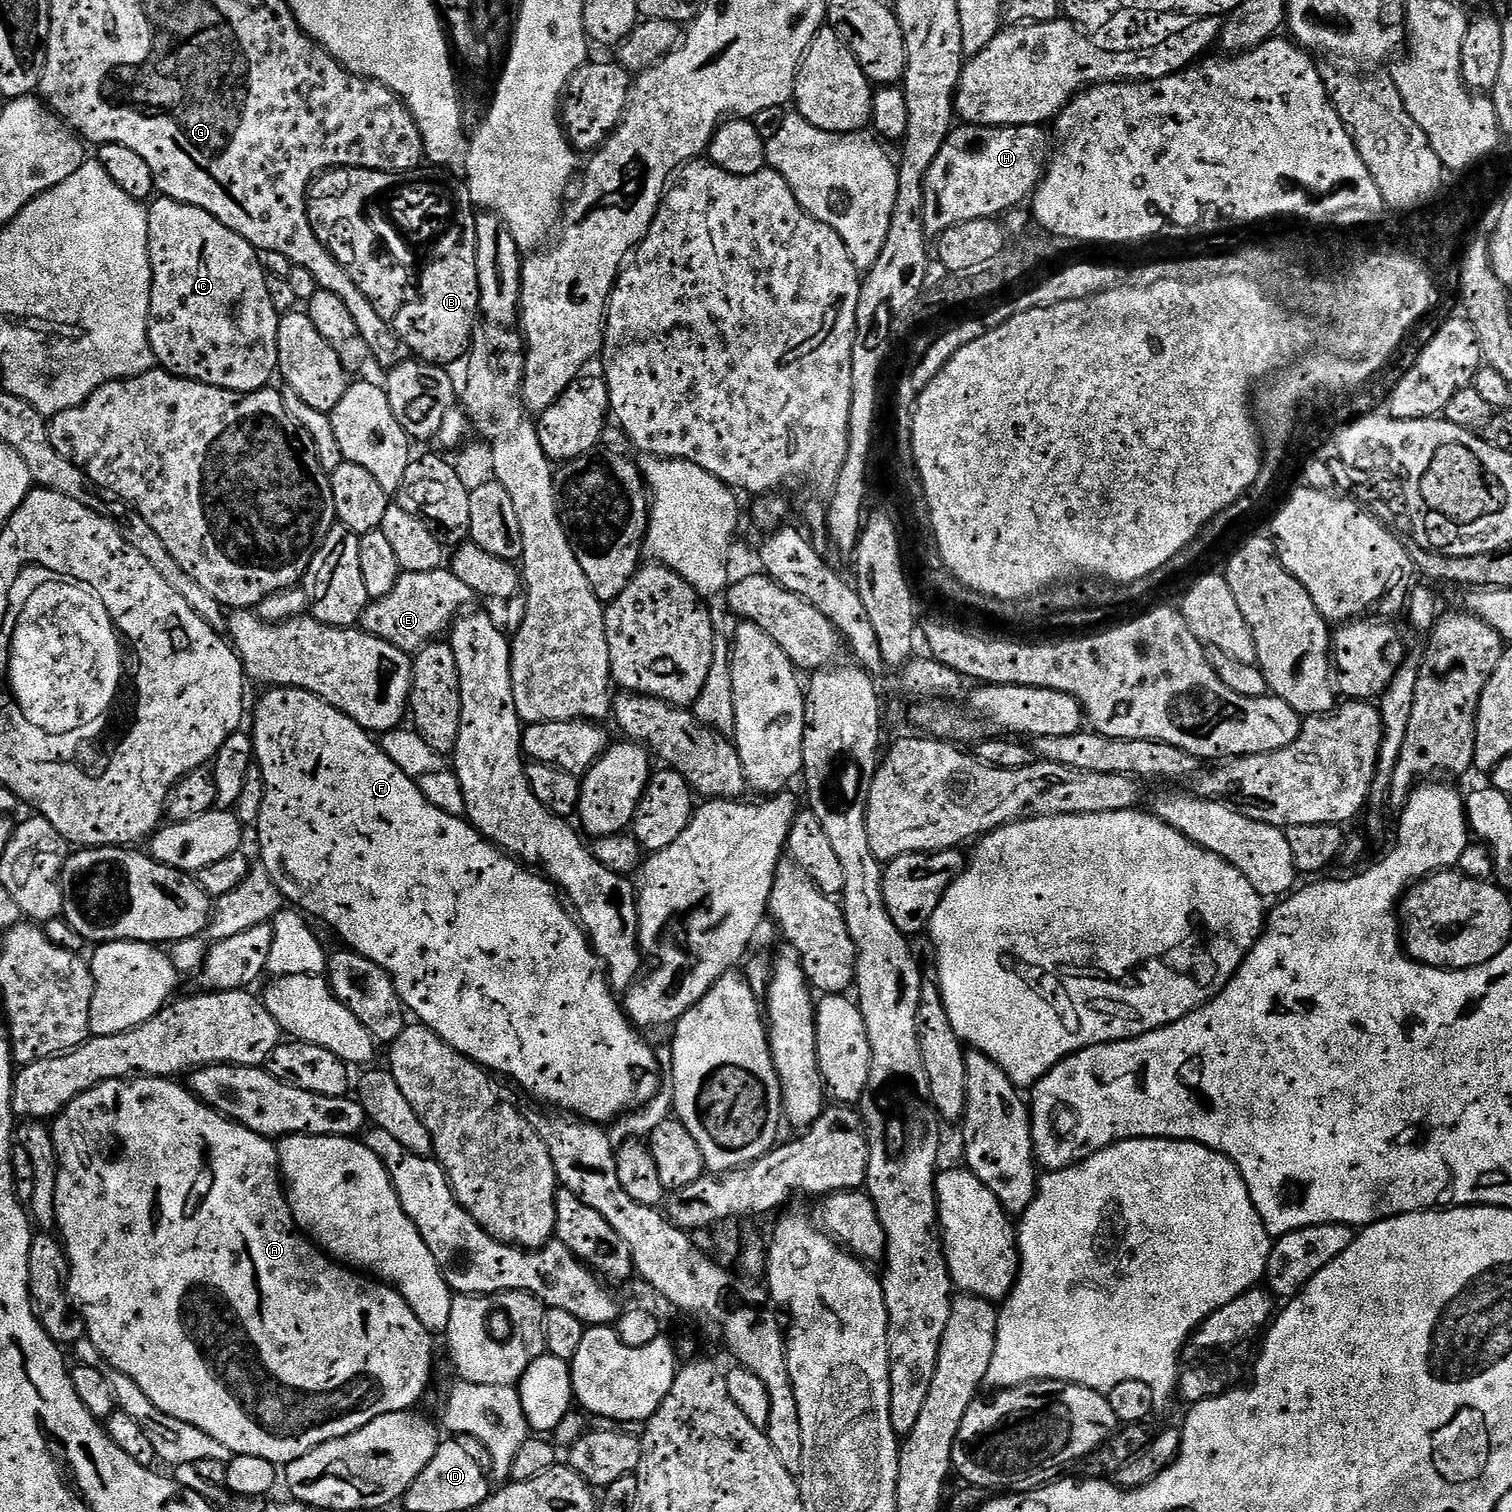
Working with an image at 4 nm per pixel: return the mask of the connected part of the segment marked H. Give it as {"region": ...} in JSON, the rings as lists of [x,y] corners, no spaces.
{"region":[[[961,123],[953,127],[946,142],[942,142],[942,150],[938,150],[938,158],[934,158],[934,166],[930,166],[924,183],[926,194],[924,225],[929,237],[939,238],[946,230],[950,230],[950,226],[958,226],[974,218],[990,220],[999,217],[1001,215],[999,212],[1008,214],[1019,209],[1023,205],[1020,203],[1024,199],[1027,201],[1044,179],[1050,159],[1050,136],[1044,131],[1039,124],[987,128],[981,124]]]}

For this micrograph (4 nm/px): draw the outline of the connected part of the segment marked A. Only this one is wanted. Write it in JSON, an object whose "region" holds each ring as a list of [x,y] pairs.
{"region":[[[129,1078],[126,1080],[106,1080],[96,1088],[86,1090],[82,1095],[76,1096],[70,1103],[60,1111],[59,1116],[51,1121],[50,1127],[54,1146],[58,1154],[60,1163],[60,1177],[56,1187],[56,1228],[59,1239],[64,1245],[64,1250],[68,1254],[68,1298],[84,1321],[84,1331],[87,1339],[94,1342],[100,1351],[100,1359],[113,1372],[121,1372],[134,1382],[138,1382],[142,1394],[162,1410],[162,1414],[170,1414],[170,1418],[178,1418],[190,1426],[198,1426],[202,1434],[210,1434],[214,1442],[222,1442],[226,1450],[230,1450],[233,1456],[253,1455],[254,1458],[266,1458],[266,1462],[277,1466],[287,1466],[293,1464],[298,1458],[310,1454],[318,1446],[322,1446],[331,1440],[337,1440],[343,1436],[348,1436],[352,1432],[357,1432],[362,1426],[374,1422],[382,1414],[391,1412],[406,1412],[417,1407],[416,1403],[424,1396],[424,1391],[428,1388],[428,1379],[432,1376],[432,1340],[433,1333],[418,1322],[414,1310],[400,1297],[400,1293],[395,1288],[364,1274],[357,1274],[351,1267],[337,1262],[333,1257],[325,1254],[305,1233],[301,1232],[296,1224],[296,1219],[292,1217],[292,1208],[288,1204],[285,1185],[282,1183],[280,1175],[280,1149],[267,1136],[254,1134],[246,1126],[229,1120],[227,1116],[209,1108],[206,1104],[201,1104],[198,1097],[192,1095],[191,1091],[183,1083],[172,1078]]]}

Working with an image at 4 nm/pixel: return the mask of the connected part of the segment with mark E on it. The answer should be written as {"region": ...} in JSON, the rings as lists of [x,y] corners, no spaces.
{"region":[[[441,566],[438,570],[430,570],[426,574],[401,572],[394,582],[394,588],[388,594],[368,601],[359,627],[371,636],[382,638],[412,654],[425,644],[443,637],[456,623],[462,610],[469,607],[467,604],[471,600],[474,600],[471,588],[460,582],[447,567]]]}

